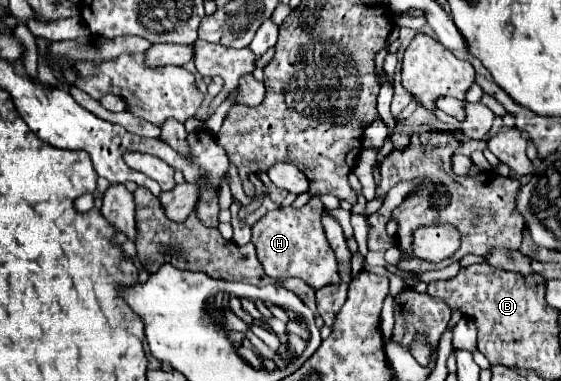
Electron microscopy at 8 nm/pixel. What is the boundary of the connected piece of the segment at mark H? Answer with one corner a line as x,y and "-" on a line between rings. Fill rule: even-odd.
309,201
301,209
293,207
279,207
265,213
257,223
253,223
253,245
257,247
259,261
269,277
283,281
291,277
299,277
309,283
313,289
321,289
325,285
333,285
339,281
337,257
325,237
323,225
323,205

